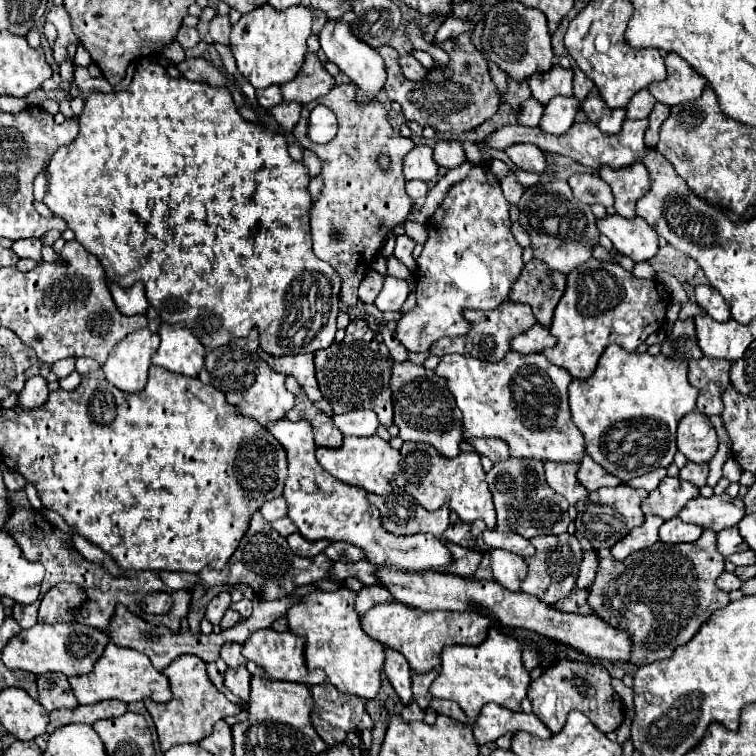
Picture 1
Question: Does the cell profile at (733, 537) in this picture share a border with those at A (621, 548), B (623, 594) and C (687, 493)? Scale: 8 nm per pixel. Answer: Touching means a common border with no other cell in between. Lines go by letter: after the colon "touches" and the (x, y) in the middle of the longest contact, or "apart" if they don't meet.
A: apart
B: touches (717, 547)
C: apart

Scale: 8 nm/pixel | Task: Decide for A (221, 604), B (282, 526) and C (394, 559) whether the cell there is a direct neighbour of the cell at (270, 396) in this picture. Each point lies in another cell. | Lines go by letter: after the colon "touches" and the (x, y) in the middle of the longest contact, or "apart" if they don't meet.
A: apart
B: apart
C: touches (274, 421)

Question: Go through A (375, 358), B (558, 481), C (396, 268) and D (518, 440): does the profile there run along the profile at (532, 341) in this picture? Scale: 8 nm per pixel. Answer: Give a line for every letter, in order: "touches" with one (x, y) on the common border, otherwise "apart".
A: apart
B: apart
C: apart
D: touches (525, 354)

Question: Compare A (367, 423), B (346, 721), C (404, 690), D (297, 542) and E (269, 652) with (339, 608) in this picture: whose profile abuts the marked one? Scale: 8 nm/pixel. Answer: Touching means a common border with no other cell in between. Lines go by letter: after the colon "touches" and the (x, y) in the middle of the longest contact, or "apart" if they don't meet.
A: apart
B: touches (343, 692)
C: touches (384, 660)
D: apart
E: touches (304, 645)

